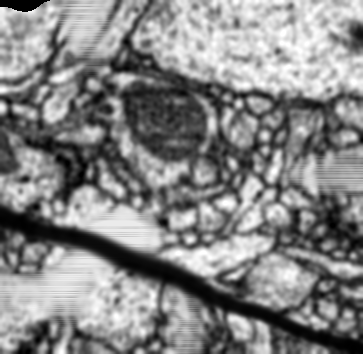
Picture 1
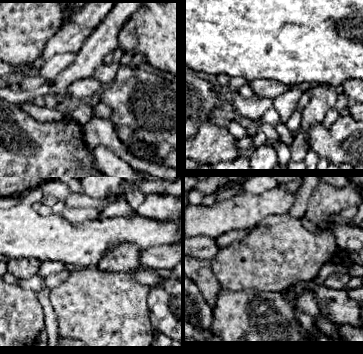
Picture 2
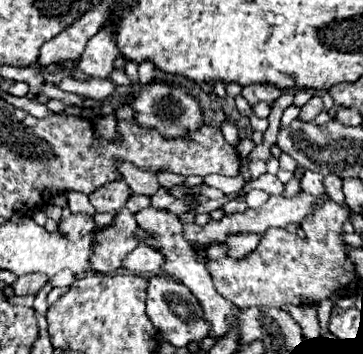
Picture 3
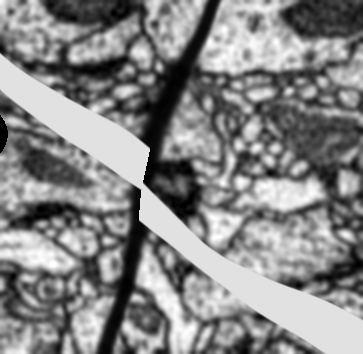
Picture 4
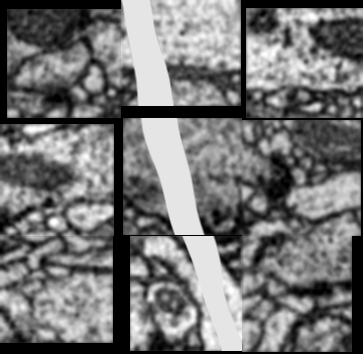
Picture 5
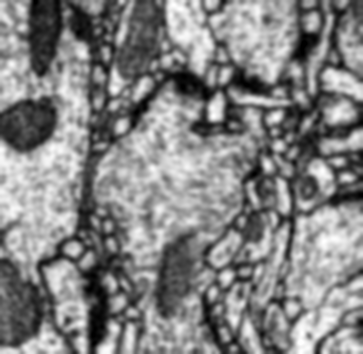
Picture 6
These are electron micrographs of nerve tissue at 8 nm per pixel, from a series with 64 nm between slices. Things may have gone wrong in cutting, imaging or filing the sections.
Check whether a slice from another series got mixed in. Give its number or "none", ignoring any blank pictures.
none

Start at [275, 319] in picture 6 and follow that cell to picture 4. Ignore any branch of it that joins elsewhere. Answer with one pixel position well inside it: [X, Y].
[56, 288]

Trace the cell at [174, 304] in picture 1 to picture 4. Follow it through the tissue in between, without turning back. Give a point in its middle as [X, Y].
[144, 329]

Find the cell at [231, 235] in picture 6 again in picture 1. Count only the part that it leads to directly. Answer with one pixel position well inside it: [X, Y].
[88, 209]

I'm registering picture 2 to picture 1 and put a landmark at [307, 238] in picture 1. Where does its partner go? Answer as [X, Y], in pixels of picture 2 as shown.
[320, 204]

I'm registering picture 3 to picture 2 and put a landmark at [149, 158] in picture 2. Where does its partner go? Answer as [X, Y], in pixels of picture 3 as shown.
[160, 159]

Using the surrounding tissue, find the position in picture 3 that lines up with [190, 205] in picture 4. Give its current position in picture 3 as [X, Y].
[207, 218]

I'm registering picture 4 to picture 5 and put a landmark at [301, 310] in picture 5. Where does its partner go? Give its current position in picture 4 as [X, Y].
[259, 333]

